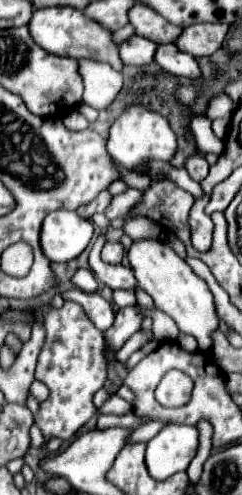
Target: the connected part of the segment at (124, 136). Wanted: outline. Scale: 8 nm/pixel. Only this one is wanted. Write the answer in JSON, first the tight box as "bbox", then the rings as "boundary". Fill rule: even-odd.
{"bbox":[107,104,177,168],"boundary":[[[131,104],[127,106],[121,116],[113,122],[111,134],[107,140],[107,150],[113,160],[117,160],[125,168],[135,168],[143,160],[163,160],[169,162],[177,150],[175,134],[169,126],[169,120],[161,116],[159,112],[153,112],[141,104]]]}

